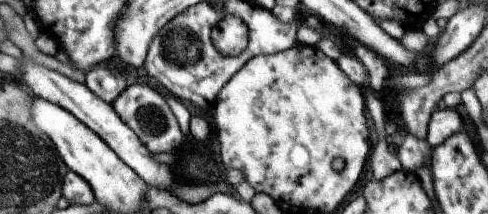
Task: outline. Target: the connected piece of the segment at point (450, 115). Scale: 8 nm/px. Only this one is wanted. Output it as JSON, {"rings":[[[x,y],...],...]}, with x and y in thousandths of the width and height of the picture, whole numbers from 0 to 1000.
{"rings":[[[932,509],[893,514],[875,570],[873,664],[883,682],[906,673],[920,636],[947,617],[945,542]]]}

